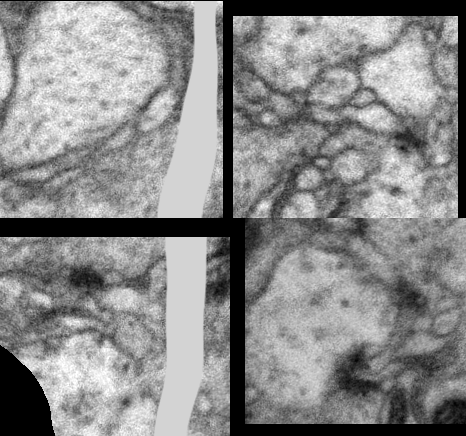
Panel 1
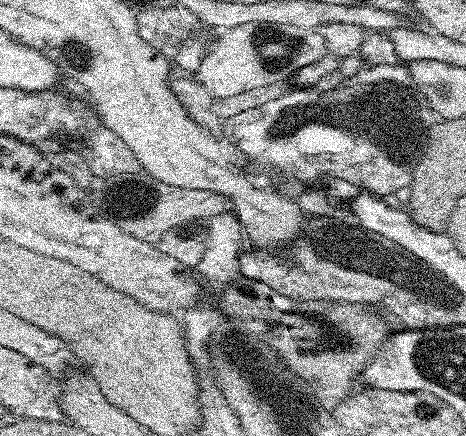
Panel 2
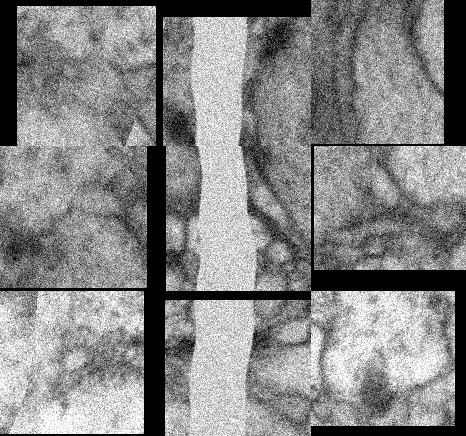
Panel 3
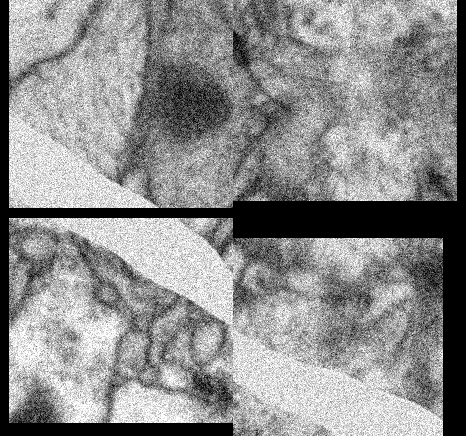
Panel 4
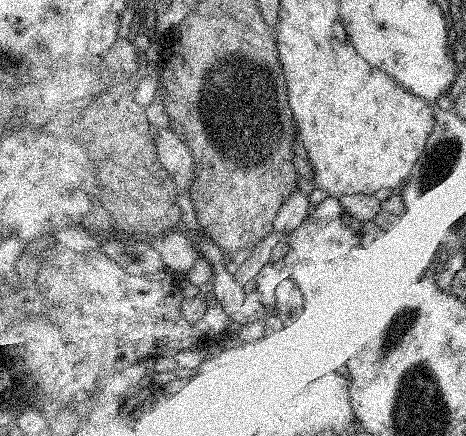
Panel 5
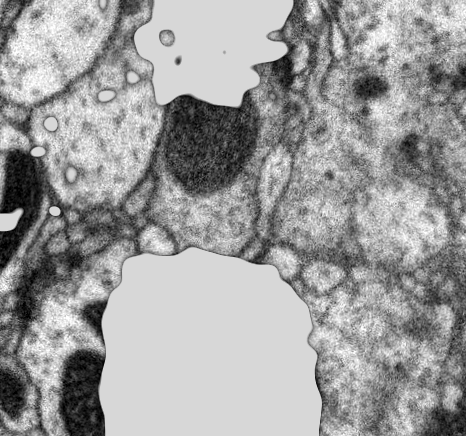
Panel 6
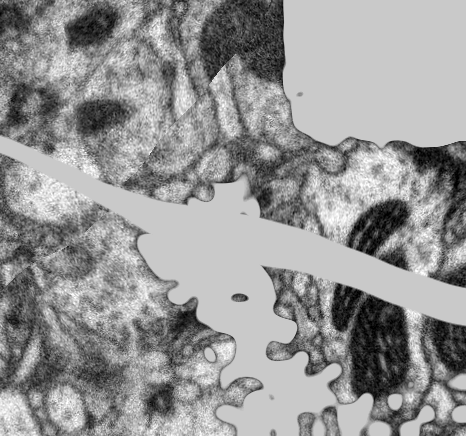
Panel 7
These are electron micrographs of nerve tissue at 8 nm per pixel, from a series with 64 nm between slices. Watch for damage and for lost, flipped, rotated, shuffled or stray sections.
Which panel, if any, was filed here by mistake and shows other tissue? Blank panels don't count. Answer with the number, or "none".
2

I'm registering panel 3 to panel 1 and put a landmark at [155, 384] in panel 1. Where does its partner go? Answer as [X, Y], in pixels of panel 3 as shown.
[92, 70]

